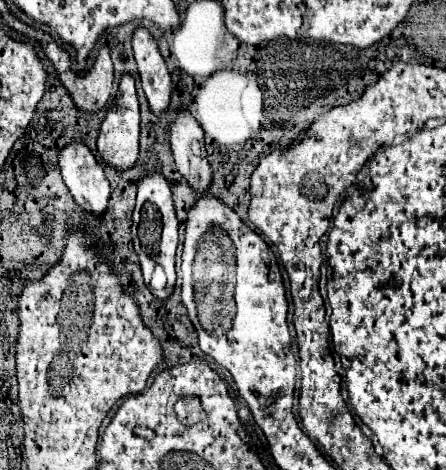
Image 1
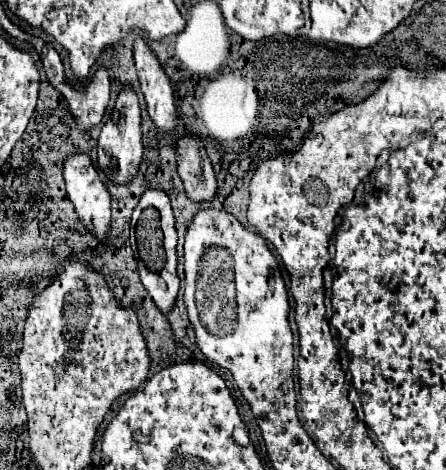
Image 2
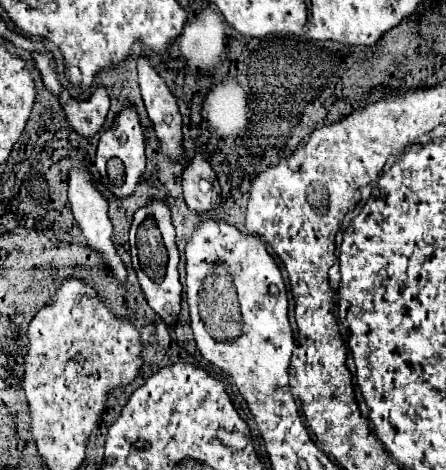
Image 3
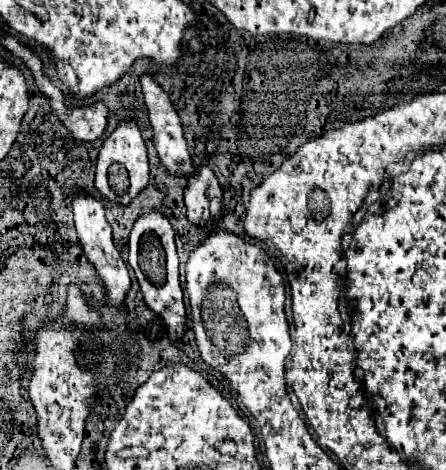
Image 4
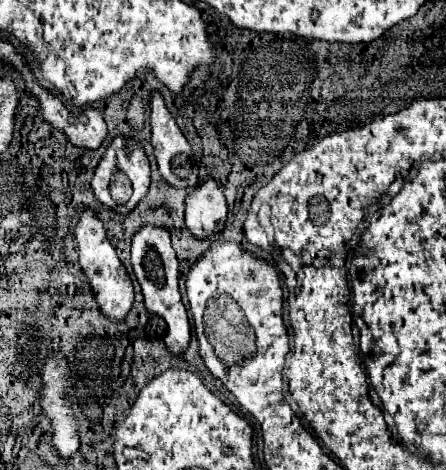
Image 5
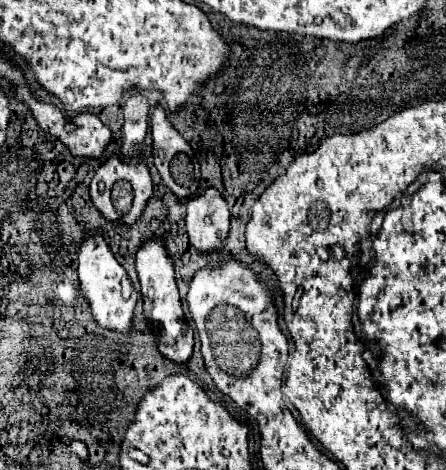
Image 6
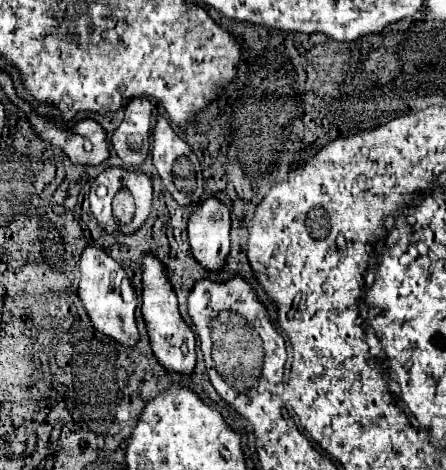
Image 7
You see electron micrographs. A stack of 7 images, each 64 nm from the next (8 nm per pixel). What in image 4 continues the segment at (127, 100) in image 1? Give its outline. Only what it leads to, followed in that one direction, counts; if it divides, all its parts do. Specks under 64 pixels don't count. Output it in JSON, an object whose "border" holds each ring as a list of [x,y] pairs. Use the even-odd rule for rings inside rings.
{"border":[[[122,122],[102,144],[100,148],[100,154],[98,154],[98,162],[96,162],[96,180],[94,180],[94,186],[96,190],[102,194],[102,198],[110,200],[110,202],[116,202],[116,204],[122,204],[122,206],[128,206],[132,202],[134,196],[138,196],[146,186],[148,186],[148,180],[150,180],[150,168],[148,168],[148,156],[146,156],[146,146],[144,146],[144,140],[140,136],[140,130],[134,122]],[[112,164],[124,164],[124,168],[128,170],[130,174],[130,192],[124,194],[124,196],[118,196],[110,190],[108,186],[108,168]]]}

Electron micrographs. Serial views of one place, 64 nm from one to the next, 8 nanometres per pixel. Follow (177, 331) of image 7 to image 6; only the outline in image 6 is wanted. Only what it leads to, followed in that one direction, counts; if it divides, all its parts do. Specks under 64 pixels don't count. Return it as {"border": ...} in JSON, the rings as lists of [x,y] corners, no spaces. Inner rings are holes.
{"border":[[[152,238],[146,240],[138,254],[136,254],[136,270],[138,270],[138,278],[142,284],[142,298],[144,298],[144,316],[158,324],[158,338],[156,338],[156,346],[158,352],[166,358],[172,360],[176,364],[186,364],[192,358],[192,348],[194,348],[194,332],[188,328],[186,320],[184,320],[184,312],[182,312],[182,302],[178,296],[178,288],[176,288],[176,280],[174,280],[174,268],[172,268],[172,260],[166,254],[164,248],[164,240],[160,238]]]}

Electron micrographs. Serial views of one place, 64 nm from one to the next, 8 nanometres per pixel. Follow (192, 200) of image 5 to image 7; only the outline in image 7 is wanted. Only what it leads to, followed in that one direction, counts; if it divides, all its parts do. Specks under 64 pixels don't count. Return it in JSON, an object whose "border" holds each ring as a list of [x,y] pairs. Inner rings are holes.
{"border":[[[208,198],[188,222],[188,238],[194,258],[210,274],[224,270],[230,252],[230,214],[218,198]]]}

